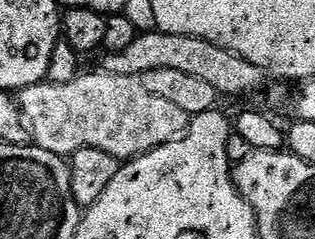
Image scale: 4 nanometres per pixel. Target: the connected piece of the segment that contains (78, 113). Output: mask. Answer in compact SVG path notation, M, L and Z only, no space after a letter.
M82 72L67 84L51 81L27 86L16 95L29 125L32 145L52 154L71 156L83 148L99 148L118 160L138 158L186 133L191 116L171 100L147 92L140 77Z

